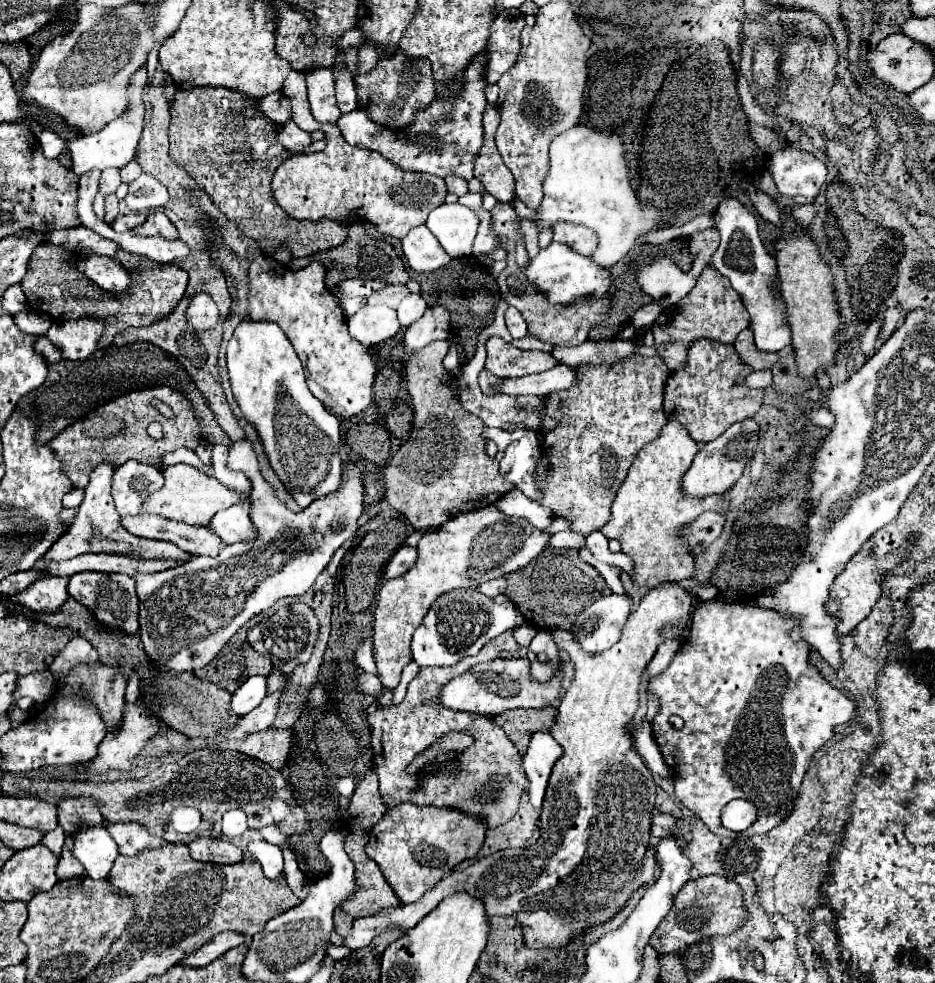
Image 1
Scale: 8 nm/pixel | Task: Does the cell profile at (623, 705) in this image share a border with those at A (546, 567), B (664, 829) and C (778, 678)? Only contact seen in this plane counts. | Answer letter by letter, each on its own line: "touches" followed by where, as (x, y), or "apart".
A: touches (555, 626)
B: touches (650, 823)
C: touches (693, 611)

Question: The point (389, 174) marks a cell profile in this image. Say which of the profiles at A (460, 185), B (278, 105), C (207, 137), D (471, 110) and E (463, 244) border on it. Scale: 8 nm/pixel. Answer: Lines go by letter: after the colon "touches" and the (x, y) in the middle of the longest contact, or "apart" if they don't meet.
A: touches (445, 184)
B: touches (290, 108)
C: touches (317, 221)
D: touches (382, 155)
E: touches (432, 210)

